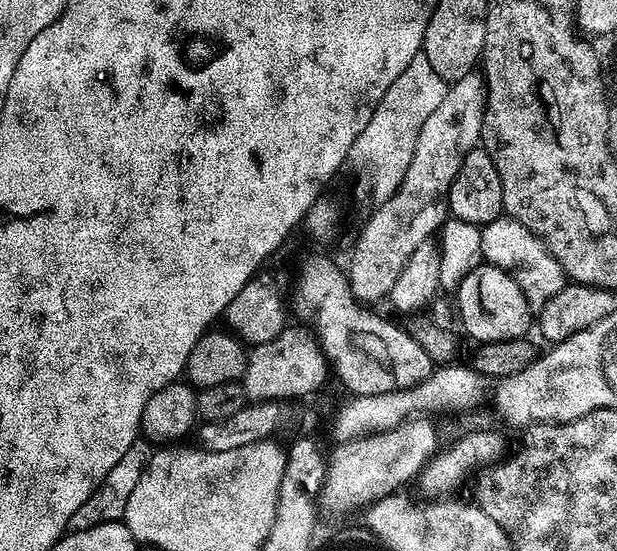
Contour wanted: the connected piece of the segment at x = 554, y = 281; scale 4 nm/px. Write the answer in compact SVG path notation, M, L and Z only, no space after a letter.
M510 217L494 219L481 228L480 235L483 259L495 267L500 267L513 277L513 281L517 281L532 312L538 313L545 305L545 301L549 301L549 297L561 293L565 286L565 276L557 257L553 257L547 246L529 229L525 229L521 221Z

